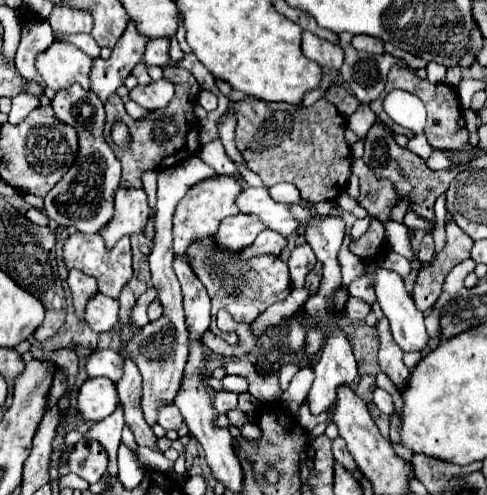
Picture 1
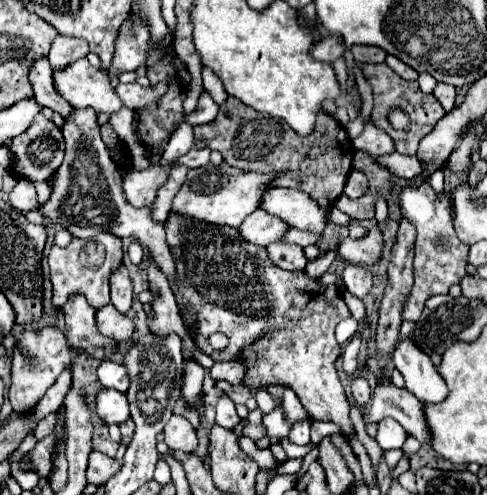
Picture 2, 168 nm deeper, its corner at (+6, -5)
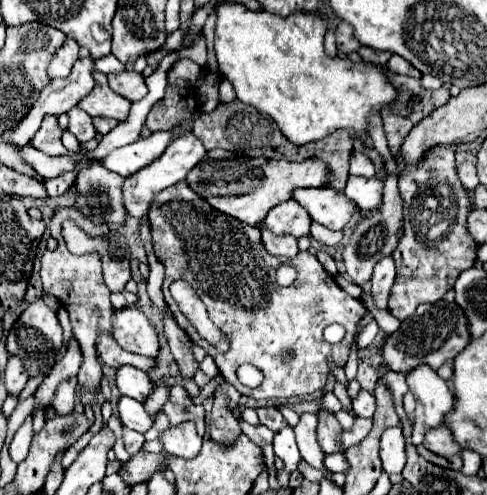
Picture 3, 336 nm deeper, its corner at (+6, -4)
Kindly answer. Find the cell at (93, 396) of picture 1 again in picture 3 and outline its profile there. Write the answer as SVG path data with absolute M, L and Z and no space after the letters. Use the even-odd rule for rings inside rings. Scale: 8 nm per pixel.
M120 397L118 403L116 403L116 411L118 411L118 415L120 415L124 427L128 427L128 429L146 433L146 431L152 427L152 421L154 421L154 419L146 415L142 403L136 401L136 399Z

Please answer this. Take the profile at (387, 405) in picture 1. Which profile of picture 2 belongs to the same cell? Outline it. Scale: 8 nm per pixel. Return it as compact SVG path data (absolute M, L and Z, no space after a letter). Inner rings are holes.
M386 418L384 422L378 424L378 434L376 434L376 442L380 444L380 448L392 450L392 448L402 448L404 440L406 440L406 430L392 418Z

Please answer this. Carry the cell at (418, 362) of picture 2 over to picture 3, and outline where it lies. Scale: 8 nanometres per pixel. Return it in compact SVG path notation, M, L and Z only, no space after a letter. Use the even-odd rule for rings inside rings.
M420 365L416 371L410 371L406 379L412 395L416 397L416 423L412 431L412 443L420 445L424 431L444 421L444 413L452 409L454 397L448 383L440 379L432 367Z

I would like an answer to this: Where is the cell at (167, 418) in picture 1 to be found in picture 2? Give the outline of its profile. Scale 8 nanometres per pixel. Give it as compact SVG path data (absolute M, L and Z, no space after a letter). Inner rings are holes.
M172 416L170 422L164 428L166 432L166 444L170 450L182 450L182 452L194 452L198 446L198 436L196 430L188 420L182 416Z

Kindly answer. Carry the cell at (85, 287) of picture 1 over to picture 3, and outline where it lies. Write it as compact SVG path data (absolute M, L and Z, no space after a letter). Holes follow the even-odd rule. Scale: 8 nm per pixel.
M98 335L98 341L96 341L96 355L102 363L110 365L110 367L120 367L120 365L132 365L132 367L138 367L142 371L148 371L154 367L154 359L150 357L140 357L136 353L128 353L124 351L116 341L114 337L110 335Z

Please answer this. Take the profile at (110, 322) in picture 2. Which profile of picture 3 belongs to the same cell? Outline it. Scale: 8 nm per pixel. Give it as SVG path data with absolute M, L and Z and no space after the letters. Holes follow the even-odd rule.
M136 307L114 309L112 333L118 345L130 353L146 357L156 357L158 353L158 335L146 315Z

